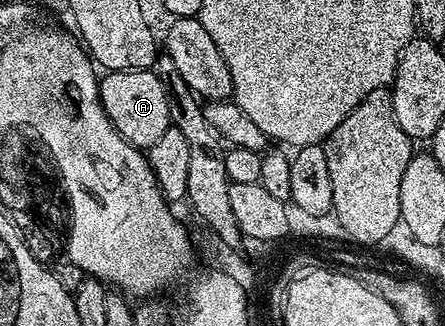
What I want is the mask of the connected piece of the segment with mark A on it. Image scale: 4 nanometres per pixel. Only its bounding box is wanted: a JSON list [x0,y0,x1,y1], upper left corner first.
[99,69,171,148]

